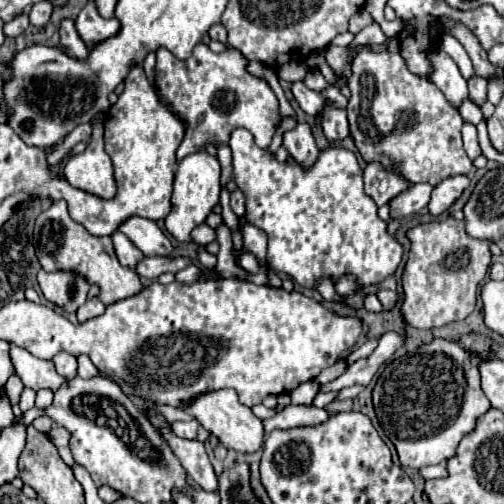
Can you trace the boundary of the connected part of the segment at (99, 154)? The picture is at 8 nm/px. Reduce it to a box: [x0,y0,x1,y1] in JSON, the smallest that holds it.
[64,124,116,198]

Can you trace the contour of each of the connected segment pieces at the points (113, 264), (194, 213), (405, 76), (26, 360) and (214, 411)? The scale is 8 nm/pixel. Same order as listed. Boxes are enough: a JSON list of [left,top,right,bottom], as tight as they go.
[[34,200,142,306],[166,150,220,242],[348,48,472,184],[10,344,70,392],[184,390,264,452]]

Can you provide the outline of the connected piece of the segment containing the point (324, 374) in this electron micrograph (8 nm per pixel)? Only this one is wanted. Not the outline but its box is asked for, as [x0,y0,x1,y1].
[314,358,346,384]

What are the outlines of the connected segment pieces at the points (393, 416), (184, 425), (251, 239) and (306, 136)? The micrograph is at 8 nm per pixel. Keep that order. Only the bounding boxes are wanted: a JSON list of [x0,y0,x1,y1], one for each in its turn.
[[372,338,490,470],[172,420,199,438],[242,224,266,264],[284,124,318,168]]

